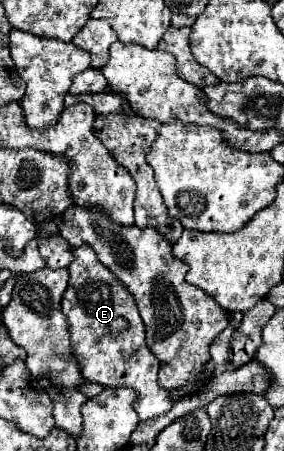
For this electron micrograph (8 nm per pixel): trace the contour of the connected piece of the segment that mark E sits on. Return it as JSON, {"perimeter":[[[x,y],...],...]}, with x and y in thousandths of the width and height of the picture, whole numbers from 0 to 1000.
{"perimeter":[[[292,539],[278,552],[264,552],[264,579],[243,588],[243,636],[222,654],[215,685],[236,698],[243,712],[243,734],[250,734],[250,761],[257,761],[257,783],[271,787],[271,800],[285,809],[285,827],[306,845],[320,849],[356,849],[370,858],[461,858],[482,867],[482,894],[475,911],[496,933],[546,929],[560,920],[581,920],[609,902],[602,871],[553,849],[553,827],[560,827],[560,800],[532,783],[532,774],[511,761],[511,725],[489,703],[482,676],[468,654],[440,641],[440,632],[342,574],[327,548]]]}

